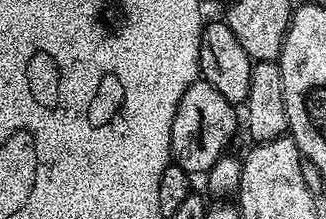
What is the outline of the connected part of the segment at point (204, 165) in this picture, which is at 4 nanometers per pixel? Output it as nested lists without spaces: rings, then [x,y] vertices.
[[[196,79],[192,82],[192,86],[188,86],[188,90],[184,90],[184,98],[180,98],[180,106],[176,106],[176,118],[172,118],[172,142],[170,150],[172,153],[173,163],[179,164],[180,167],[191,174],[205,174],[210,171],[212,166],[216,166],[216,162],[227,151],[226,148],[230,144],[230,139],[237,134],[238,128],[240,132],[240,116],[236,113],[235,105],[228,102],[228,98],[224,98],[224,94],[220,94],[220,90],[216,90],[216,86],[212,86],[204,79]]]

